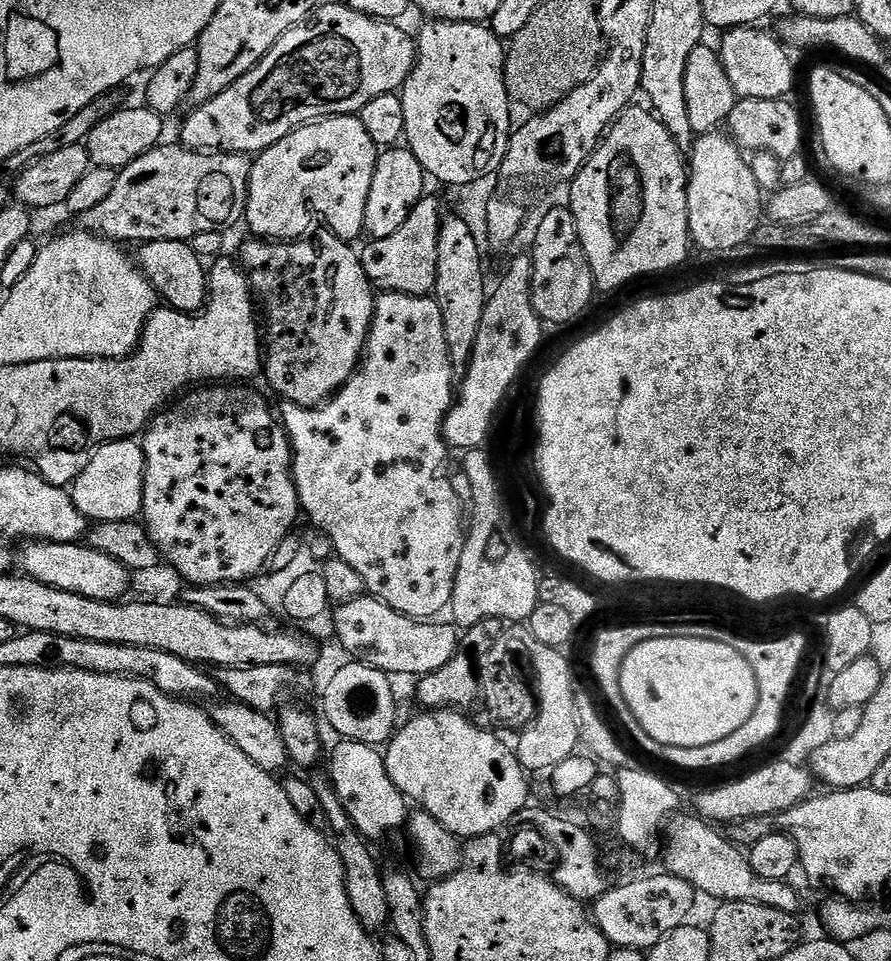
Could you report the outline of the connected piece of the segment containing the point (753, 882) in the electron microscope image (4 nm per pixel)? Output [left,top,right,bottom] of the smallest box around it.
[662,815,800,916]

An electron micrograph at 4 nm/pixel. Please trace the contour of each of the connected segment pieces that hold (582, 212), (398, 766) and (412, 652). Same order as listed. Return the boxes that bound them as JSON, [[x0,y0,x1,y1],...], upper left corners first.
[[567,107,690,293],[383,710,529,838],[335,594,458,678]]

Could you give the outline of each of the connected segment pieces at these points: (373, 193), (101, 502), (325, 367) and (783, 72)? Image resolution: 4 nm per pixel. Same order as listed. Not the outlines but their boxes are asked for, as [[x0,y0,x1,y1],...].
[[365,146,426,240],[71,439,144,523],[238,238,377,408],[718,26,792,99]]

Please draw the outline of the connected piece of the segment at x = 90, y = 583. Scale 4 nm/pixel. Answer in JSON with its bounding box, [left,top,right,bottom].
[18,540,130,601]

